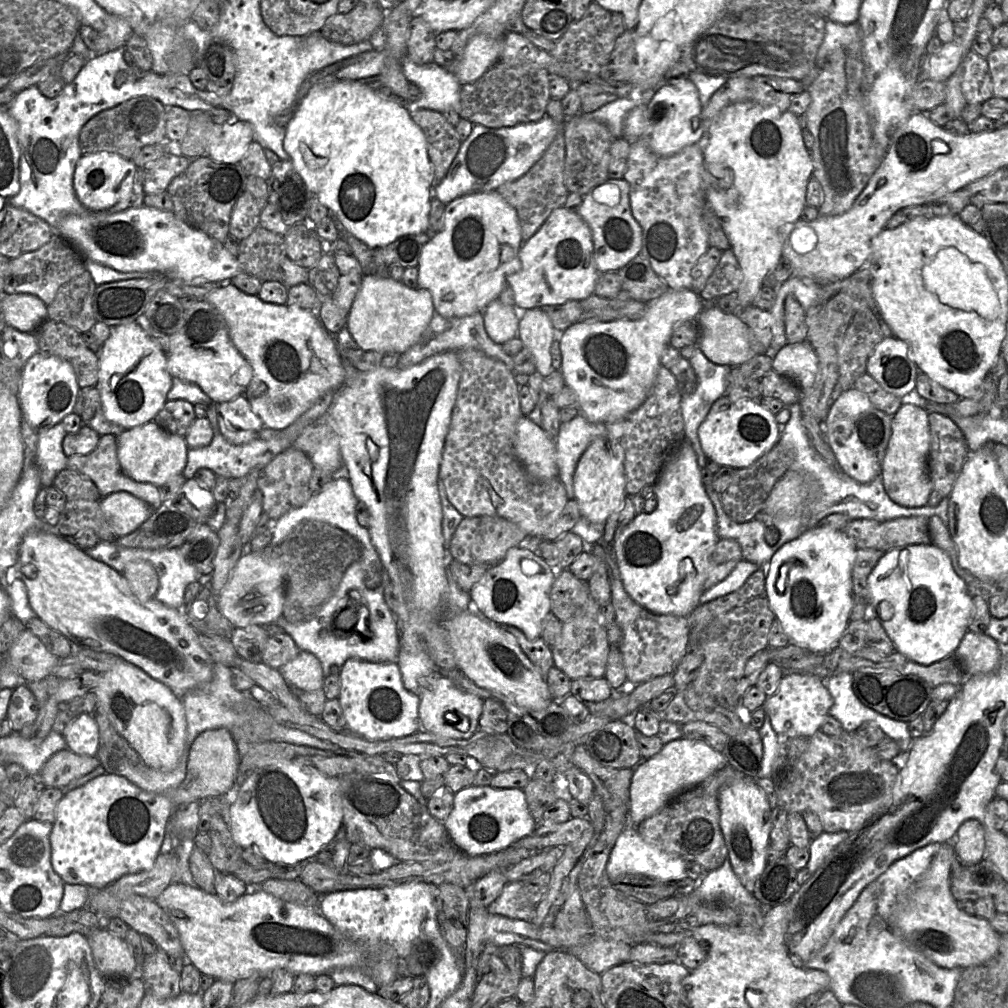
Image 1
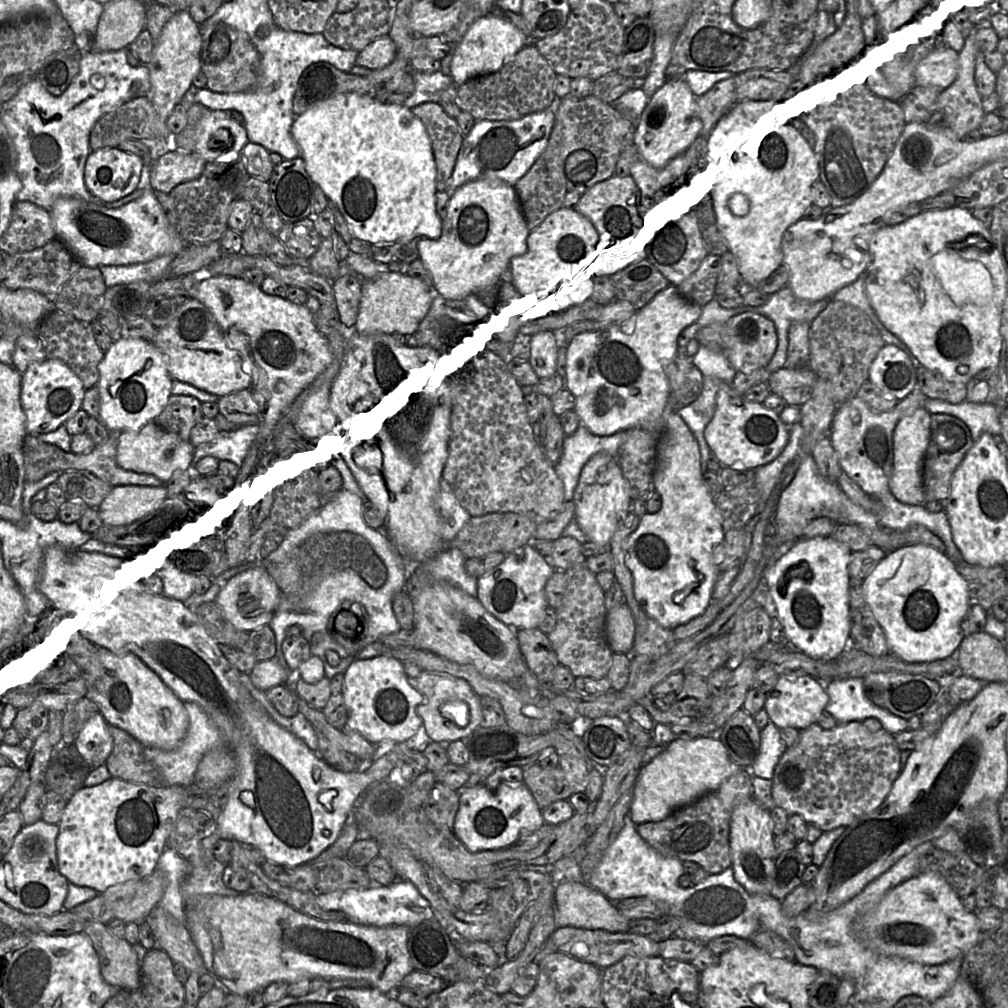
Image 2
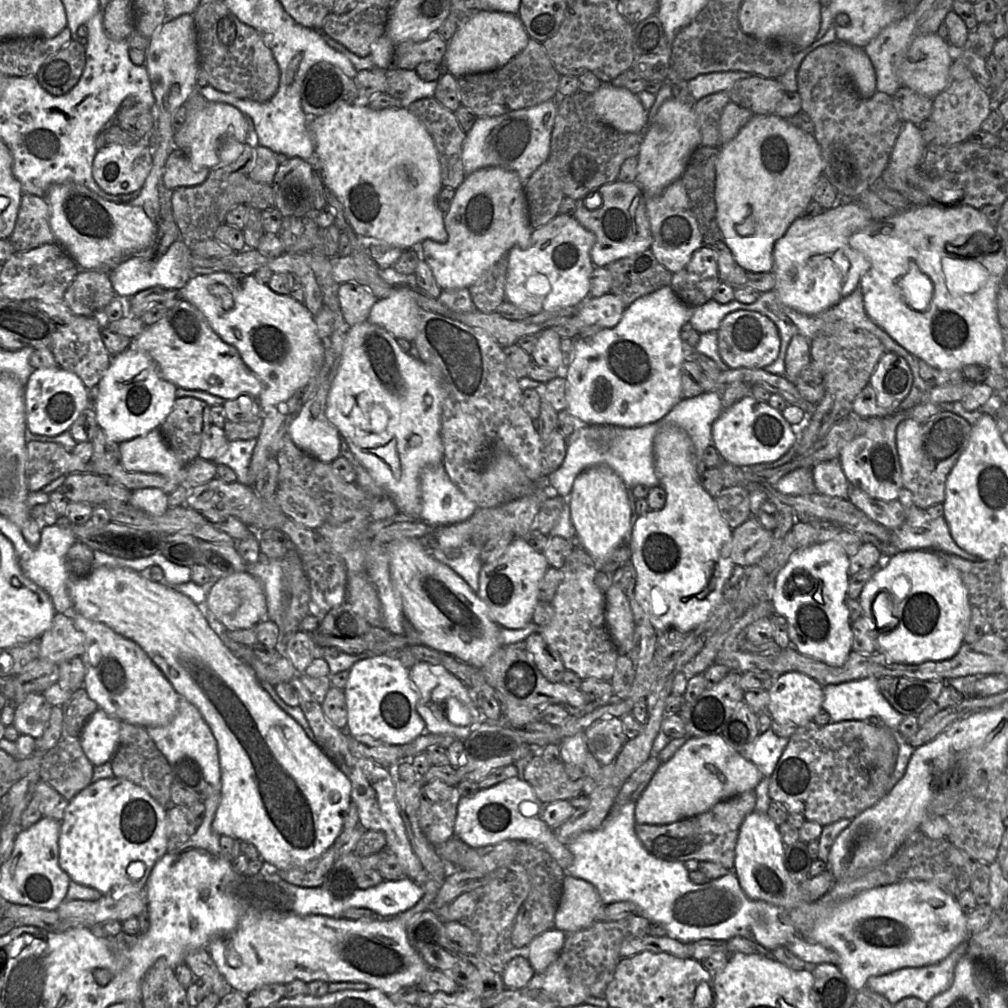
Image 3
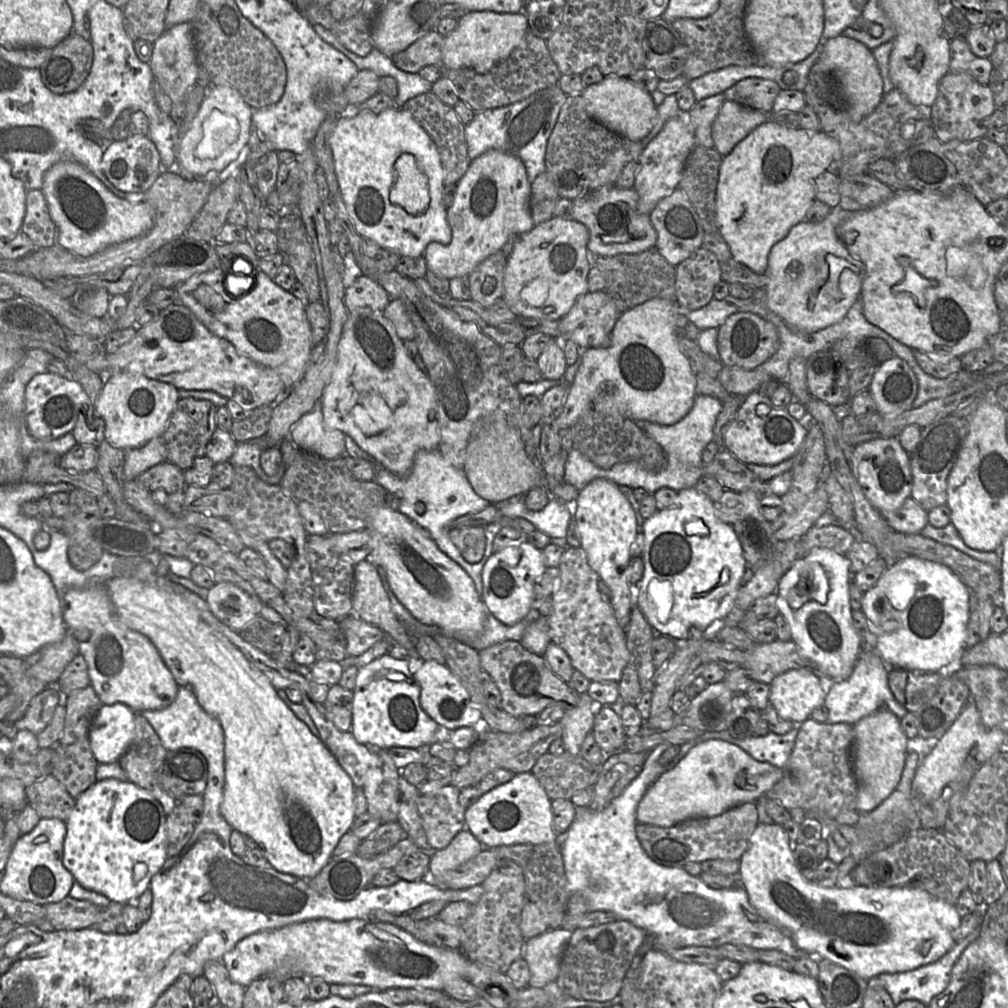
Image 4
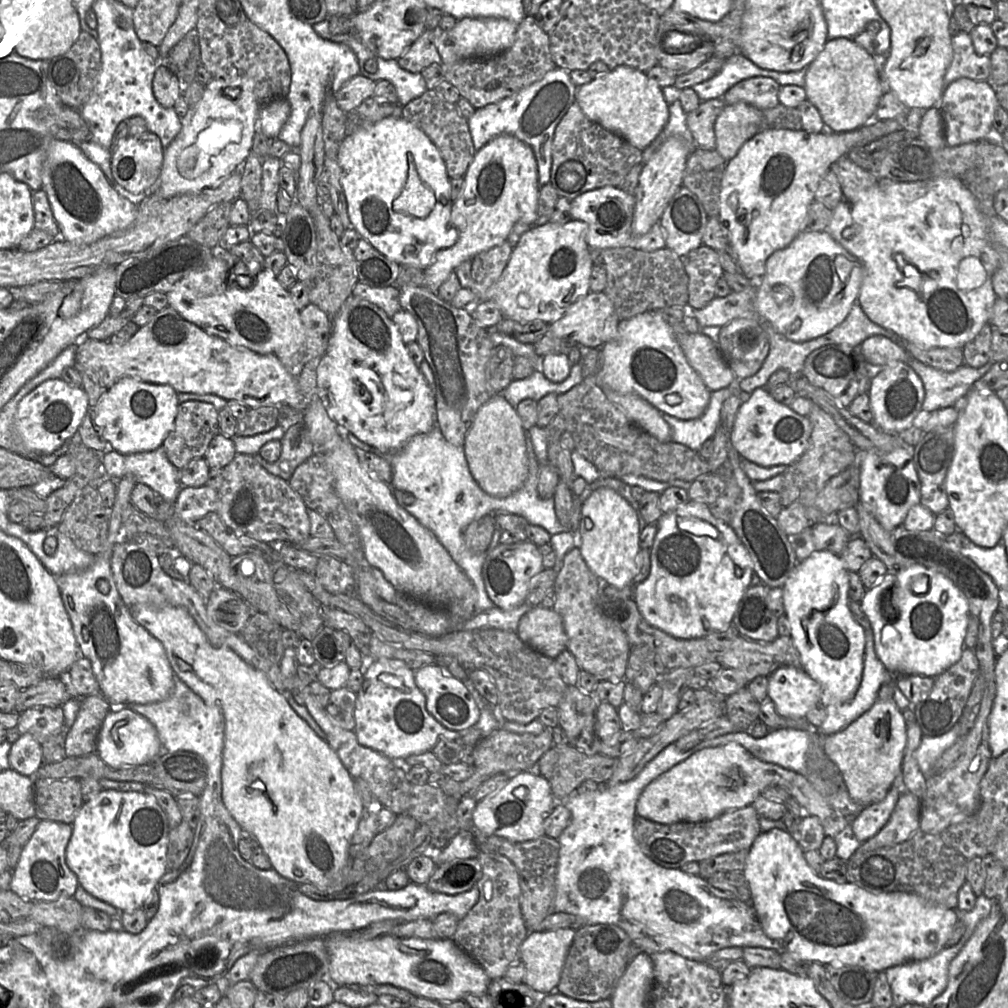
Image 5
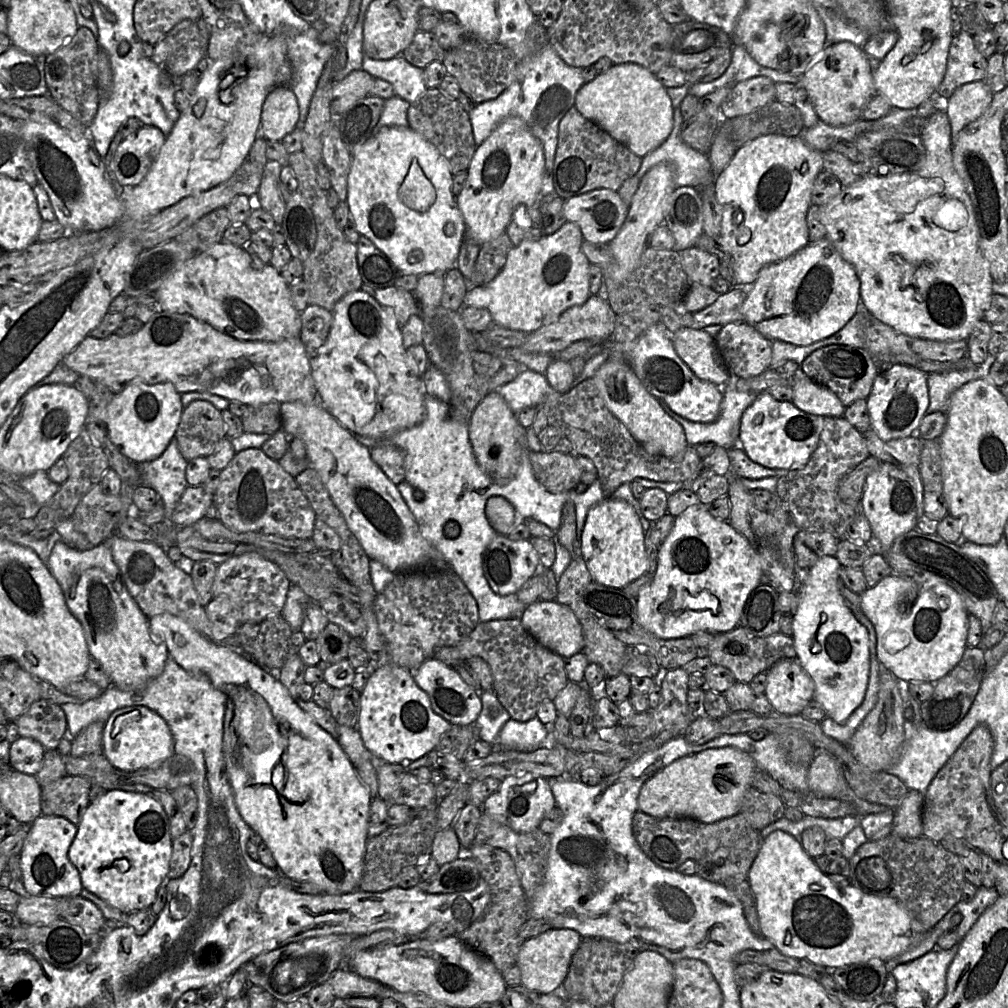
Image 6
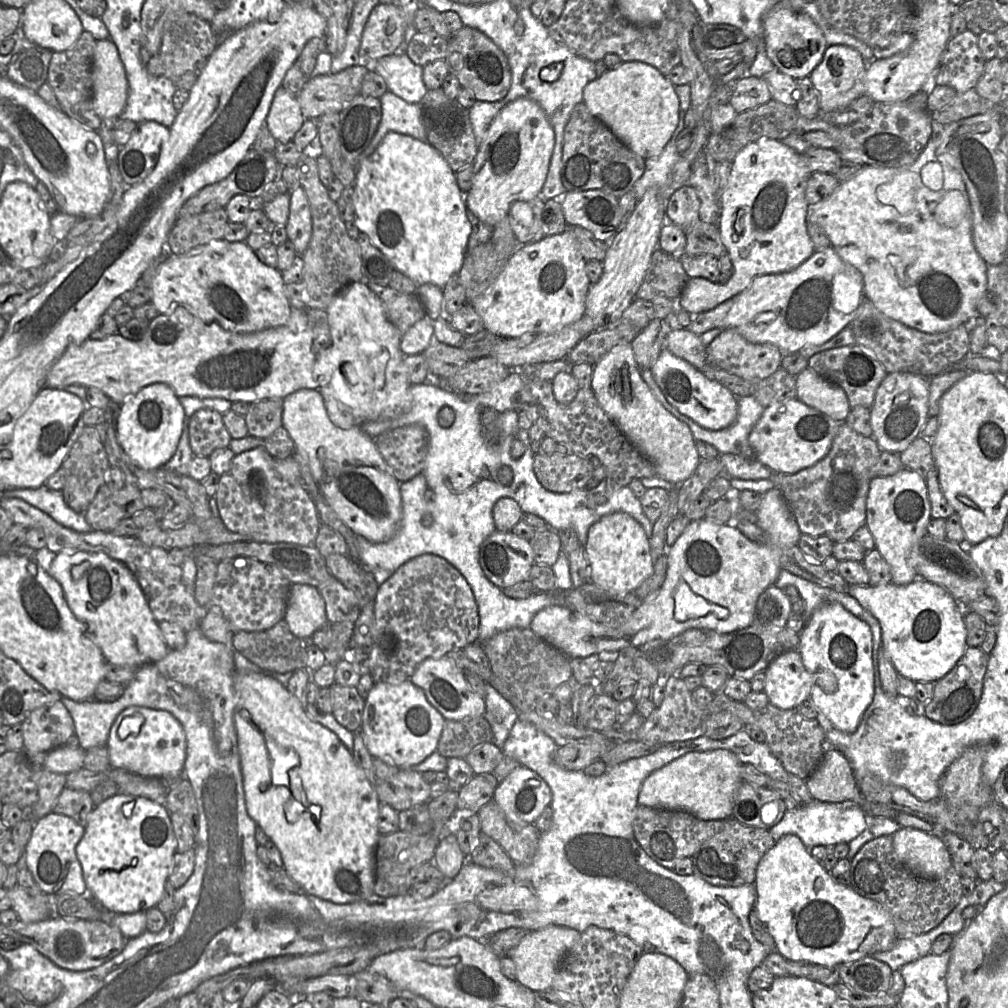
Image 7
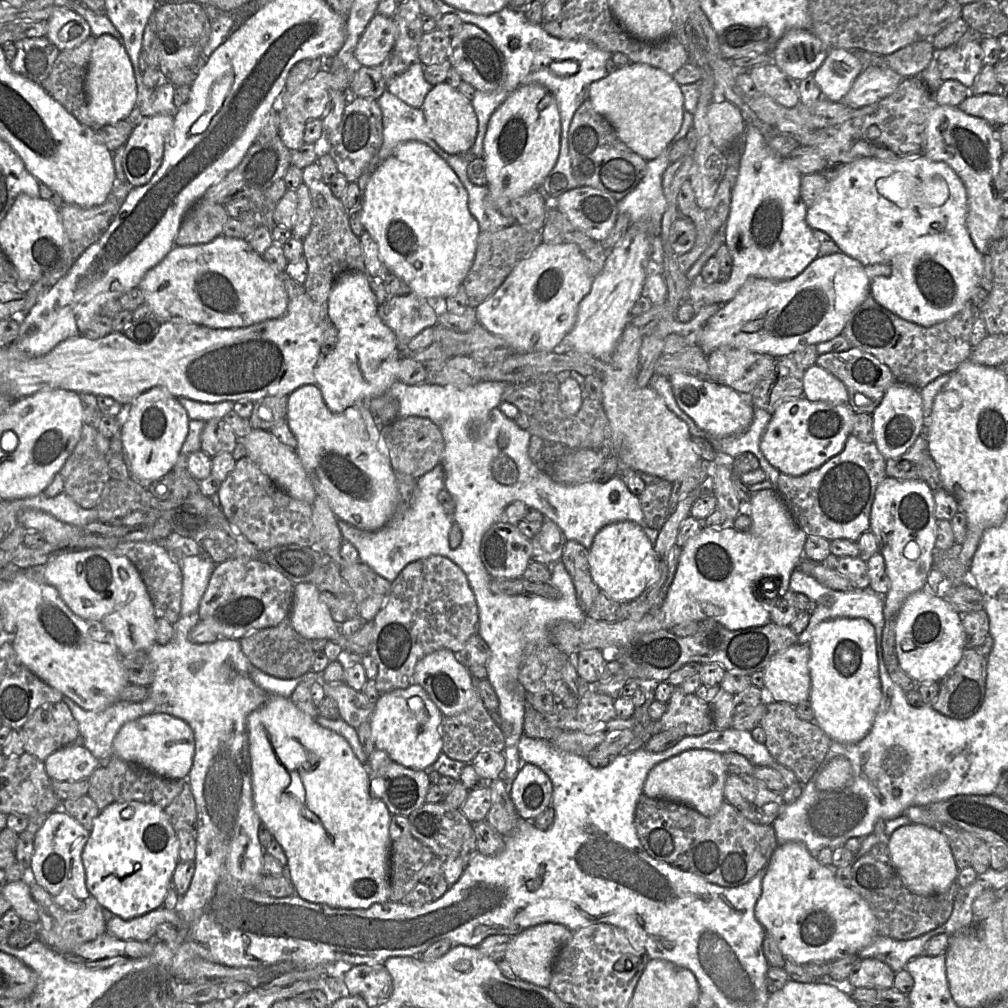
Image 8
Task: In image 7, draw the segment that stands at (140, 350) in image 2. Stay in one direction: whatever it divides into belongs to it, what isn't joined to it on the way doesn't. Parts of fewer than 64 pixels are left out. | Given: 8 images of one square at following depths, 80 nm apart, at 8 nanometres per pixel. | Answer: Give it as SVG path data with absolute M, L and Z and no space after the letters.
M154 383L120 404L117 440L132 462L140 468L159 469L175 454L185 422L185 412L178 398L167 384Z

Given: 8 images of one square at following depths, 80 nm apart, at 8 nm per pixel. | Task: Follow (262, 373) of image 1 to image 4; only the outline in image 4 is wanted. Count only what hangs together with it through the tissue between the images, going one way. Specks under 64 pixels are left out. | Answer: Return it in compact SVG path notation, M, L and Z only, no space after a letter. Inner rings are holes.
M232 262L227 267L227 264L222 263L221 266L213 270L199 273L182 282L174 288L178 294L179 303L189 308L213 334L229 341L238 353L276 371L283 382L284 391L290 392L303 375L311 350L314 347L305 306L290 291L278 286L264 272L260 270L251 272L251 267L249 266L248 271L242 270L231 273L230 271L228 272L228 269L232 267L231 264ZM231 274L245 276L247 285L249 284L249 290L239 296L230 295L225 289L225 279L226 276Z

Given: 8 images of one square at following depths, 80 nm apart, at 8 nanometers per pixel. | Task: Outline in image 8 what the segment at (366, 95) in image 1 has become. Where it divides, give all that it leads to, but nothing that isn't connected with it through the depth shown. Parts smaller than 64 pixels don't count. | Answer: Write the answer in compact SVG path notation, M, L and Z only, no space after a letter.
M407 141L394 150L371 173L363 191L361 222L377 243L381 258L390 272L402 278L411 291L424 299L448 297L469 272L481 232L469 211L468 192L450 165L430 146Z

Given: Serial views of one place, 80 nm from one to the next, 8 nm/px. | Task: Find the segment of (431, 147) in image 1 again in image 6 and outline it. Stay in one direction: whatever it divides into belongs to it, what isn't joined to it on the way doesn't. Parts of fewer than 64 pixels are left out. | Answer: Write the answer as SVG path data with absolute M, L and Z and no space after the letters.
M429 88L408 108L409 127L431 142L446 158L453 174L468 170L477 150L469 113L458 99L446 95L439 88Z

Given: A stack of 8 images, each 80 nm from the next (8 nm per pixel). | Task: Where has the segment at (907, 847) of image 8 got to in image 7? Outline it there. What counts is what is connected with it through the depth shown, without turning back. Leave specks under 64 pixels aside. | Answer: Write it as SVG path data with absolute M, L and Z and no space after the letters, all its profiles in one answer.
M901 827L892 836L897 857L914 874L940 878L952 867L949 850L936 832Z

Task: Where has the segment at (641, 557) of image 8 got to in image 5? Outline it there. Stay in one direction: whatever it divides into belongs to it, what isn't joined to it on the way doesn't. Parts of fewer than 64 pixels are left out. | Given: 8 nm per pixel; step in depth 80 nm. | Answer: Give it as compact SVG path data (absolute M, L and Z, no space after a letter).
M600 487L591 492L581 507L580 551L590 571L616 588L630 586L637 574L640 527L632 506L615 490Z

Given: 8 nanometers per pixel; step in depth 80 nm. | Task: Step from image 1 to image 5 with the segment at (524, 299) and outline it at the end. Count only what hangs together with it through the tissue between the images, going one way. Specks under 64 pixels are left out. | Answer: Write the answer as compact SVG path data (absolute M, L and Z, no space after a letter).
M580 220L533 225L512 249L510 259L485 300L494 301L505 318L518 322L542 320L551 324L560 319L578 300L590 292L593 266L586 241L588 226Z

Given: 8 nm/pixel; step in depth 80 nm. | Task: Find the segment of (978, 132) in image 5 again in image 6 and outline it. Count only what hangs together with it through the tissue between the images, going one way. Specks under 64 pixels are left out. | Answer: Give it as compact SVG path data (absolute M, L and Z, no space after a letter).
M984 81L967 83L955 89L944 110L950 122L952 139L986 111L992 97L993 93Z

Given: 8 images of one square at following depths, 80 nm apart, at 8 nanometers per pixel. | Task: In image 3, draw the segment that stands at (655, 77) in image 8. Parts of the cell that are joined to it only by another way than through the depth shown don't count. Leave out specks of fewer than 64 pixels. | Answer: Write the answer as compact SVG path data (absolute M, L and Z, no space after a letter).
M602 83L592 98L596 115L621 132L638 133L647 125L648 112L637 94L626 88Z

